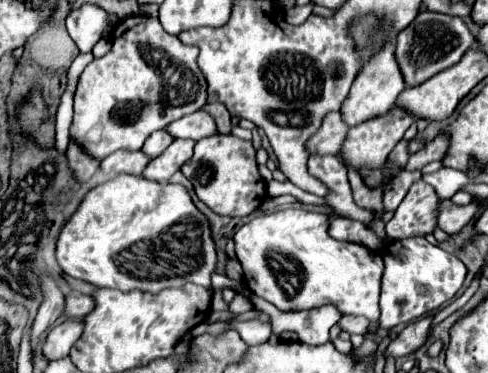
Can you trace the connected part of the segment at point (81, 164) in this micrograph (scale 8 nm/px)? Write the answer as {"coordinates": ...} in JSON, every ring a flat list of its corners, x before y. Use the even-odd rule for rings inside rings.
{"coordinates":[[70,138,70,144,68,144,68,150,66,150,66,156,68,156,68,162,70,162,70,168,76,172,76,178,80,182,86,182,90,180,90,176,98,170,100,162,98,160,92,160,92,156,88,156,84,152,84,148,80,148,76,144,76,140]]}

